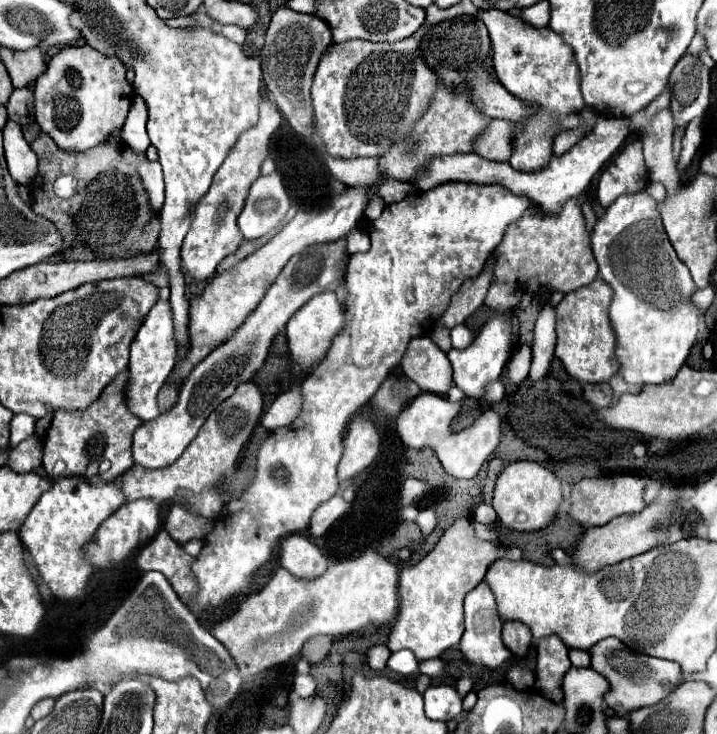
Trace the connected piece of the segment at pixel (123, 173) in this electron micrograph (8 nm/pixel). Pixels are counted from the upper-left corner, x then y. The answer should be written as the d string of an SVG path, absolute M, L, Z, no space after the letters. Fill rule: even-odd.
M115 129L101 145L85 153L61 151L45 133L31 143L31 149L39 157L39 173L29 187L33 197L31 207L61 231L65 243L63 261L131 257L157 247L161 219L149 205L149 193L141 187L143 183L137 175L137 161L141 157L125 145L119 131ZM73 177L77 179L77 191L71 197Z

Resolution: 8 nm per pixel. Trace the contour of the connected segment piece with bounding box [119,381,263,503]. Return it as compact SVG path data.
M253 381L241 383L241 387L237 387L237 391L207 417L197 437L189 443L189 447L175 463L163 469L145 469L145 467L133 465L121 475L119 489L123 491L125 501L131 503L137 499L153 499L155 503L163 503L163 501L175 499L179 489L201 493L205 485L217 483L223 477L223 473L235 465L239 451L247 443L261 413L263 413L263 399L257 385Z

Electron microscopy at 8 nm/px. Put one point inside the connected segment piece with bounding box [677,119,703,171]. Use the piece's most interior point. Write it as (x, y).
(693, 134)

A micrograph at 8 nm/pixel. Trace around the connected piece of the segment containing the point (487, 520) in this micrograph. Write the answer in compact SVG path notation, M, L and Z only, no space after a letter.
M483 502L474 509L473 520L482 524L493 524L497 520L497 514L491 505Z

